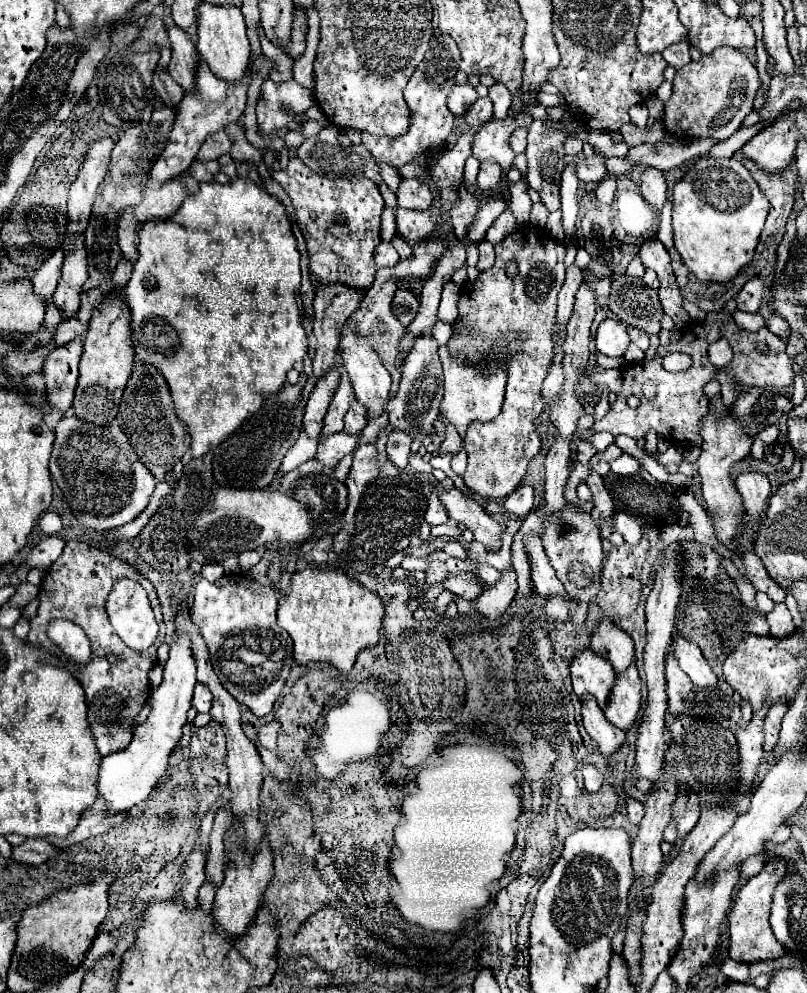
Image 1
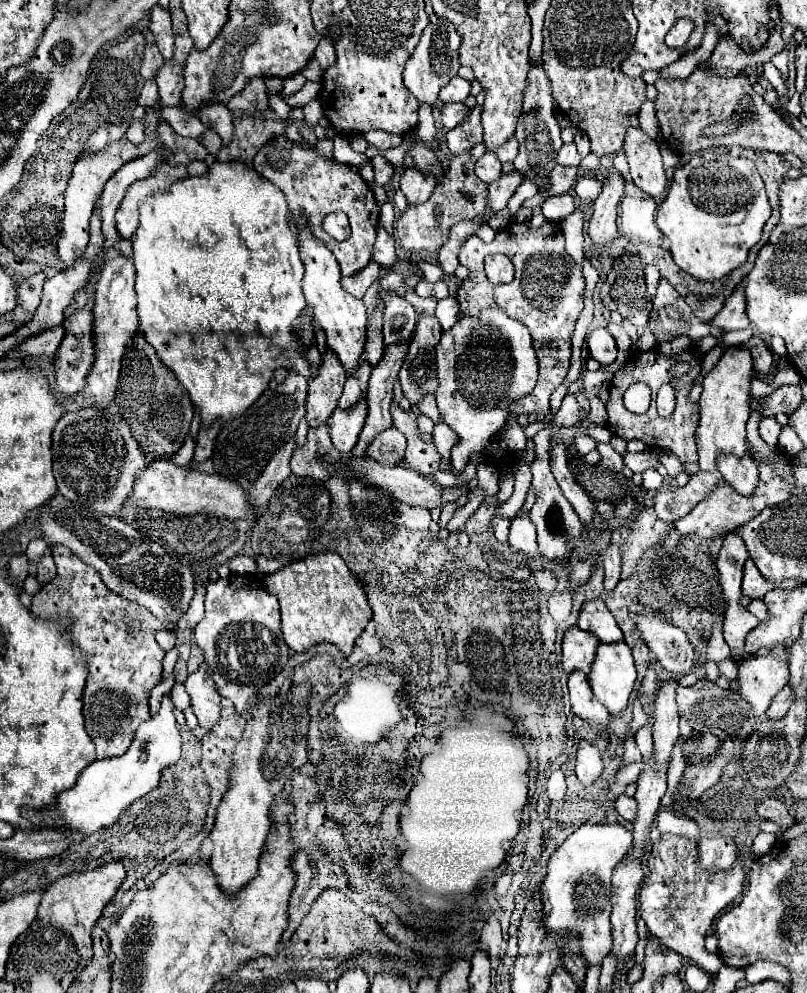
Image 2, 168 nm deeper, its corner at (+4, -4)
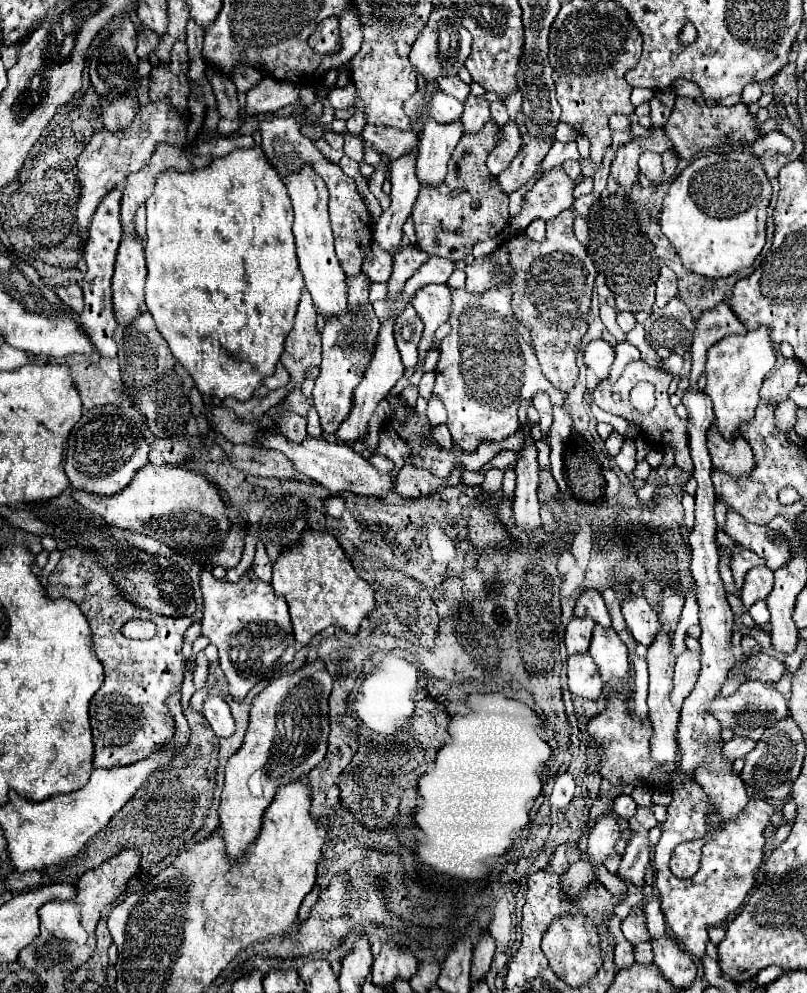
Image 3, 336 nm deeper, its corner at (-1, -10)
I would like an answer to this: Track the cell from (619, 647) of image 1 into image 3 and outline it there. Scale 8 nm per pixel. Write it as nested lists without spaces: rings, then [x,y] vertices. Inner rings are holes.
[[[593,589],[579,595],[577,605],[575,605],[575,615],[581,619],[591,617],[601,627],[611,627],[611,617],[609,617],[609,611],[605,607],[605,601],[603,601],[601,593],[593,591]]]

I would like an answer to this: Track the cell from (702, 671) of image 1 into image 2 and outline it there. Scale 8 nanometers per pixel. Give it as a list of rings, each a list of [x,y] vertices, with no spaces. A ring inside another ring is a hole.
[[[630,615],[640,639],[648,645],[660,665],[674,677],[688,675],[694,665],[694,649],[686,633],[654,615]]]

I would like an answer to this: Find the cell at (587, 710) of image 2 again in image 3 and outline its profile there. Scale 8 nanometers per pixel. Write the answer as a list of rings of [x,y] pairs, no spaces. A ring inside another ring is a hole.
[[[573,655],[567,659],[567,679],[569,691],[587,701],[597,701],[601,697],[601,679],[597,675],[597,665],[591,655]]]

